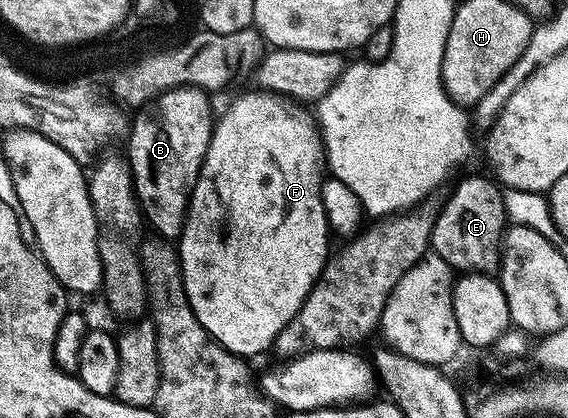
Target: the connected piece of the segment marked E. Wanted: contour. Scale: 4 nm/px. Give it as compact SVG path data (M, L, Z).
M469 176L466 180L459 181L454 186L449 201L442 206L441 213L436 213L433 221L432 251L441 255L453 270L461 274L493 274L501 267L502 236L507 229L505 198L502 189L490 180L484 180L481 176Z

